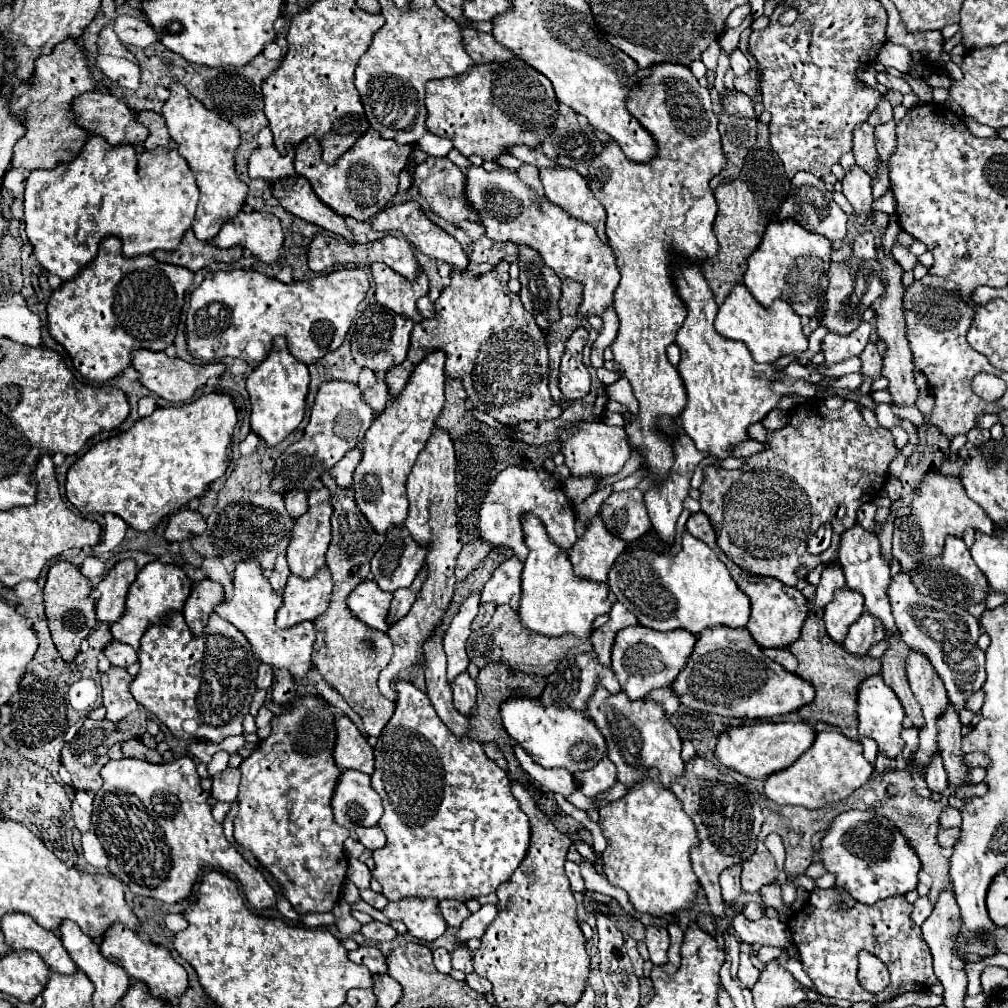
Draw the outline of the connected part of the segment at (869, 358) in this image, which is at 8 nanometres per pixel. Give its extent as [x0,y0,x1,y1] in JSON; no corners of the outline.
[859,342,881,378]

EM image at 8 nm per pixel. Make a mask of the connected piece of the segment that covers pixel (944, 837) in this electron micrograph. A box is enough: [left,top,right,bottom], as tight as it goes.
[937,828,959,848]

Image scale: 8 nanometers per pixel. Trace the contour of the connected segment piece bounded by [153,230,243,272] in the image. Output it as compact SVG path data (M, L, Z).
M187 230L183 234L183 240L181 240L177 250L171 250L171 252L157 250L153 256L159 262L183 266L191 272L197 272L197 270L209 266L211 262L225 262L225 264L237 262L243 256L243 248L241 246L231 246L227 250L219 250L219 248L213 248L209 242L197 240L193 230Z

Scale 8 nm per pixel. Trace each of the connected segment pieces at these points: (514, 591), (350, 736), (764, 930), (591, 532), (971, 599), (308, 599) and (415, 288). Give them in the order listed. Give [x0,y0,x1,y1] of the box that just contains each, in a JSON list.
[[481,556,523,610],[335,716,373,774],[731,904,791,948],[569,514,625,582],[909,536,987,610],[277,566,331,628],[371,262,429,320]]

